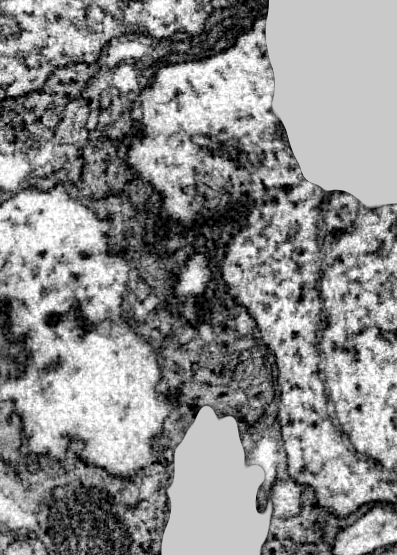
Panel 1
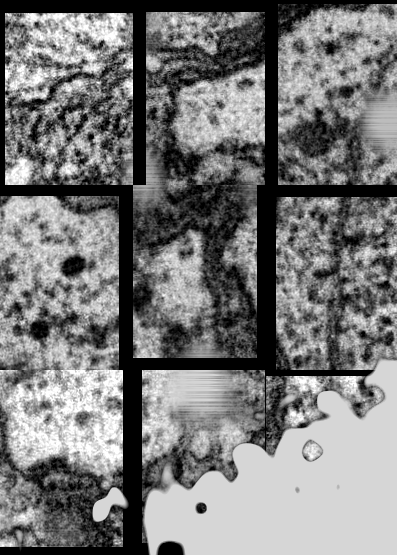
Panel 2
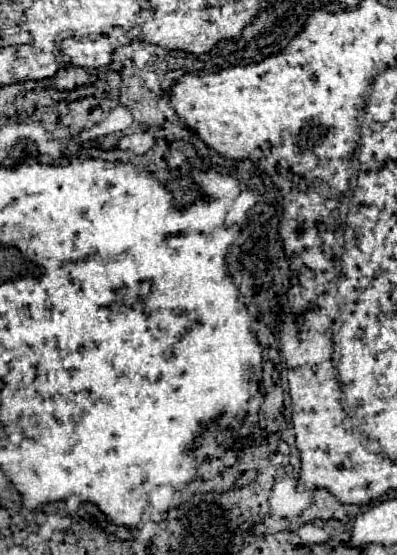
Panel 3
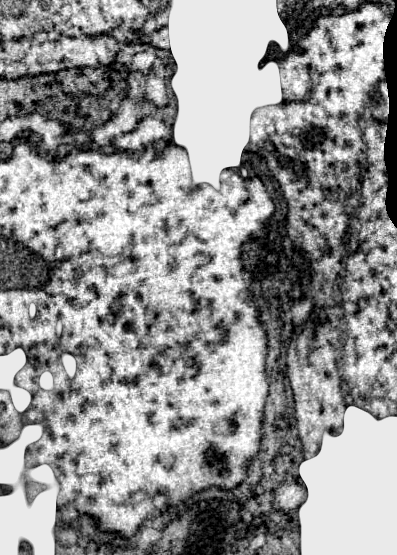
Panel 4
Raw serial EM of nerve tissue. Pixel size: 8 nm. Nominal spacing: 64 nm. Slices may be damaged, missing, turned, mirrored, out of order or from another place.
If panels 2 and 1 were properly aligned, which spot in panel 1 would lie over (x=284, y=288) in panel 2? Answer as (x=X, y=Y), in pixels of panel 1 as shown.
(x=274, y=277)

